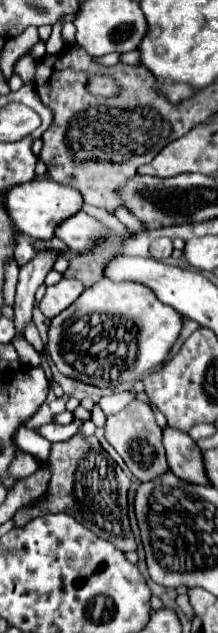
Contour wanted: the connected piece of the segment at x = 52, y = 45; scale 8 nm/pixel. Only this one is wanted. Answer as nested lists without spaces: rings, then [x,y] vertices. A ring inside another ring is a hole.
[[[57,21],[57,23],[53,25],[53,33],[51,33],[49,41],[47,41],[47,53],[49,53],[49,55],[59,53],[59,51],[63,49],[63,41],[61,41],[59,33],[61,33],[61,21]]]

